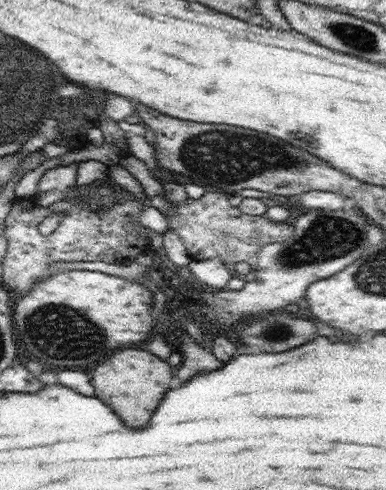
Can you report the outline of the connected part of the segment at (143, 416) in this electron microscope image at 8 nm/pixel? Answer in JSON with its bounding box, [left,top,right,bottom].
[92,348,172,428]

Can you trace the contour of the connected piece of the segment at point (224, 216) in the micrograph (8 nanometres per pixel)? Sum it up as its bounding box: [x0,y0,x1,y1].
[165,188,295,282]

